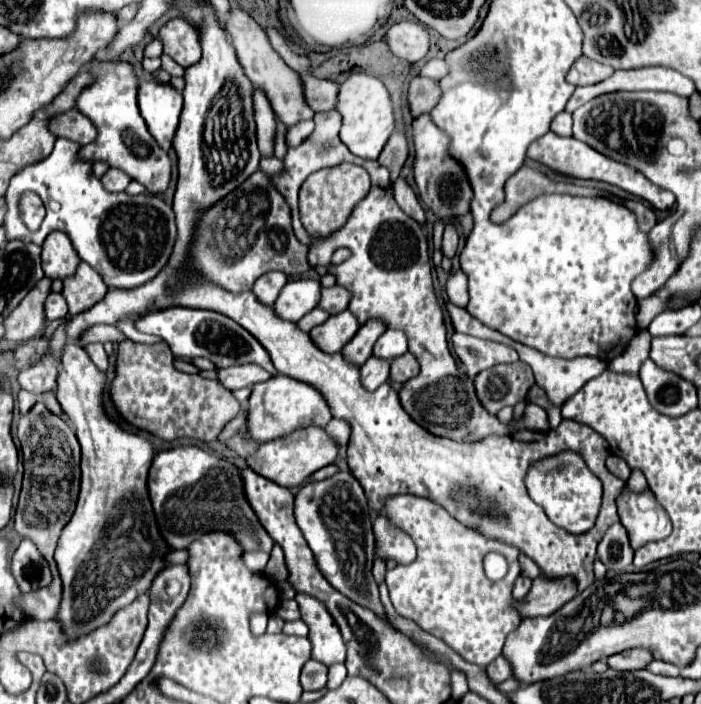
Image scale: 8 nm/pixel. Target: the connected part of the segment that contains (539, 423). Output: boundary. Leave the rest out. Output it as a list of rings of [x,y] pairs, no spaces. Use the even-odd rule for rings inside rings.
[[[527,403],[525,413],[523,413],[523,421],[525,421],[525,427],[527,427],[527,429],[533,429],[533,431],[549,431],[547,413],[545,413],[545,409],[539,407],[539,405]]]

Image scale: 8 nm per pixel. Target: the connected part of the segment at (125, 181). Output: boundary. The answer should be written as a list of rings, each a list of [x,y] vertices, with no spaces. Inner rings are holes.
[[[111,169],[111,171],[107,171],[107,173],[101,177],[101,183],[105,185],[105,189],[115,191],[115,193],[125,191],[125,187],[129,185],[129,181],[131,181],[131,179],[129,179],[123,171],[119,171],[119,169]]]

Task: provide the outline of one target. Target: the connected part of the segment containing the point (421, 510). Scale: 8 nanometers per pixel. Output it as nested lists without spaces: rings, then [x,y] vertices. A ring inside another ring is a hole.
[[[395,495],[395,497],[391,497],[385,505],[385,515],[389,517],[389,521],[393,525],[397,525],[405,533],[409,533],[413,543],[417,545],[417,559],[413,563],[409,563],[407,567],[399,565],[399,567],[387,571],[385,583],[387,583],[387,589],[389,589],[389,597],[395,605],[395,611],[399,615],[407,617],[407,619],[413,619],[423,631],[443,639],[465,661],[475,663],[479,667],[487,667],[493,659],[497,659],[501,655],[505,637],[521,621],[519,613],[513,609],[513,597],[511,597],[513,581],[521,573],[519,561],[517,561],[519,549],[513,547],[513,545],[505,545],[501,541],[489,539],[489,537],[485,537],[485,535],[481,535],[473,529],[467,529],[457,519],[453,519],[441,505],[437,505],[429,499],[415,497],[415,495]],[[491,551],[501,553],[509,563],[507,575],[499,581],[487,579],[487,575],[483,571],[483,557]]]

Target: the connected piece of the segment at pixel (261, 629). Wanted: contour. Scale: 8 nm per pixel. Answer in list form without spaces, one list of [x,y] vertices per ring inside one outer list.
[[[255,613],[251,617],[251,633],[257,637],[257,635],[263,635],[265,633],[265,627],[267,627],[267,613]]]

